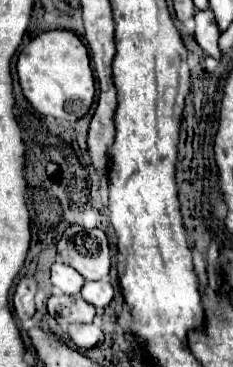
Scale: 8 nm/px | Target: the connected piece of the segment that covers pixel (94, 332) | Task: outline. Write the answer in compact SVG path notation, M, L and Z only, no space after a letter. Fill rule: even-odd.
M70 324L68 336L78 350L88 350L88 348L94 348L100 342L104 342L102 330L94 324Z

